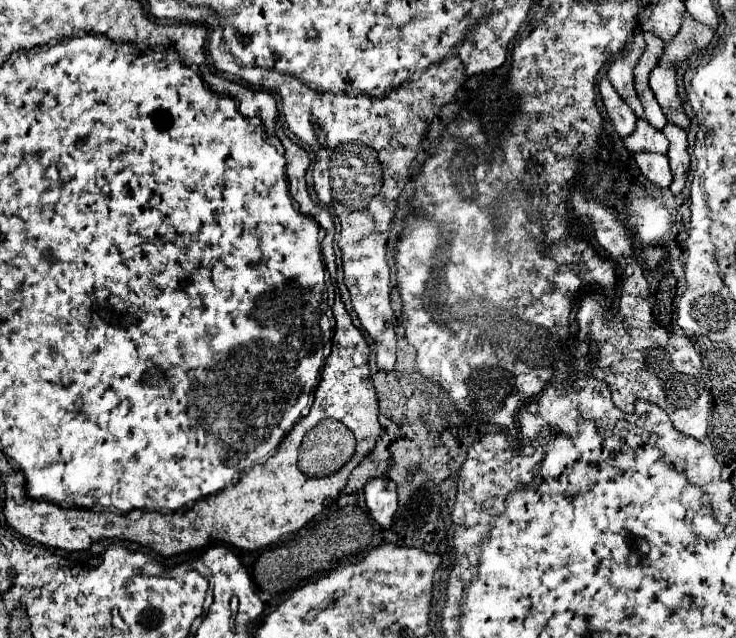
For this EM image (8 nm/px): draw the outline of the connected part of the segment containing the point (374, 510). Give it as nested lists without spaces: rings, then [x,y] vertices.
[[[373,479],[365,485],[365,501],[371,517],[383,527],[391,529],[395,523],[397,511],[397,493],[395,483],[389,479]]]

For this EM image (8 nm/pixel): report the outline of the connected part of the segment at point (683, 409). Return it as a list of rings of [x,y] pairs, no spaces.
[[[687,387],[683,389],[683,405],[675,405],[673,425],[683,435],[691,435],[697,441],[707,437],[709,429],[709,393],[693,395]]]

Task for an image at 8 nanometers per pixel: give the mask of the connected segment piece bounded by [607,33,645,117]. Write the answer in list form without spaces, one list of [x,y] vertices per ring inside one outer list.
[[[637,33],[633,37],[633,43],[631,43],[631,49],[617,61],[613,61],[613,65],[609,67],[607,75],[609,75],[609,81],[611,85],[615,87],[615,91],[621,95],[621,99],[635,111],[637,117],[643,117],[643,107],[641,107],[641,101],[635,93],[635,87],[633,87],[633,69],[641,57],[645,49],[645,41],[643,41],[643,35]]]

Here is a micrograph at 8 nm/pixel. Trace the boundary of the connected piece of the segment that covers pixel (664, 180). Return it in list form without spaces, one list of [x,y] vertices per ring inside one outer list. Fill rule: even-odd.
[[[641,151],[633,155],[641,173],[653,181],[657,187],[669,187],[671,185],[671,171],[669,171],[669,159],[663,153],[653,151]]]

